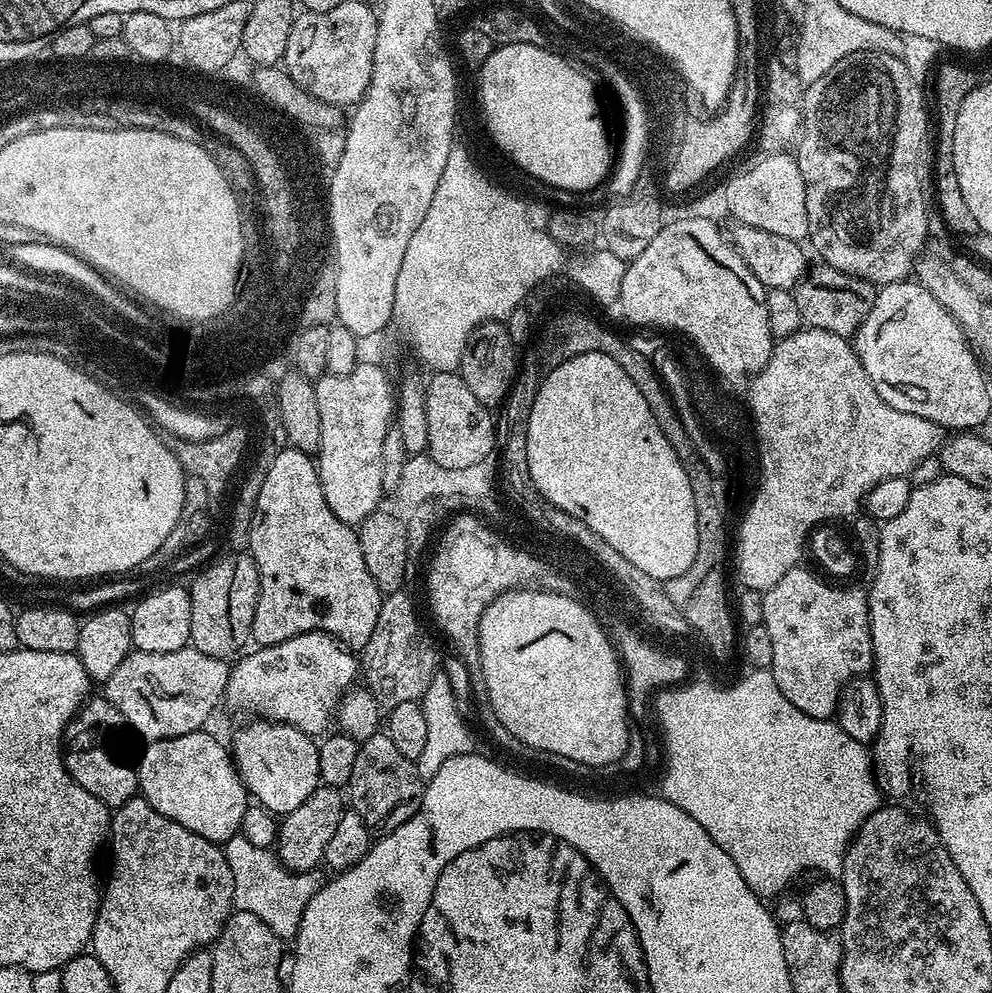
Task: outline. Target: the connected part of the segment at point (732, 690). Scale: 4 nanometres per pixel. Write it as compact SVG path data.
M752 670L747 673L749 676L741 678L737 684L732 684L729 688L715 688L712 684L688 684L681 683L679 686L669 686L656 693L654 697L654 716L660 719L660 728L664 731L662 737L662 752L667 758L668 769L664 772L664 789L662 795L665 800L669 800L678 810L686 810L730 858L734 858L734 866L746 878L746 886L761 898L776 896L799 872L804 872L807 868L817 868L817 873L828 878L836 878L843 873L844 856L848 853L848 846L852 843L852 837L856 831L866 822L870 814L874 814L877 808L881 807L882 789L877 781L874 771L874 761L869 749L862 742L854 742L846 730L842 730L835 719L810 718L810 714L802 714L782 690L778 690L778 682L774 682L771 671Z

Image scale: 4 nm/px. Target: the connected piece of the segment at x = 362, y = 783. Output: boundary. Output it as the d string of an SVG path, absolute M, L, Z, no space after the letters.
M377 730L370 738L359 741L359 746L358 758L354 758L354 774L350 774L350 782L346 785L347 803L351 811L356 812L362 822L366 822L369 833L383 834L398 830L398 826L402 826L402 822L409 820L420 808L426 782L418 774L416 761L401 754L383 731Z

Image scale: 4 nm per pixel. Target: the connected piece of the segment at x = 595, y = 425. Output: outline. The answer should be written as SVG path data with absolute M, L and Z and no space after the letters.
M578 354L577 357L562 362L545 378L537 392L537 397L534 398L533 408L530 410L526 430L526 459L528 460L529 478L543 499L557 507L558 510L580 519L598 538L604 539L615 551L622 554L622 558L626 558L646 574L662 581L674 579L682 575L694 562L695 554L698 552L698 518L694 510L694 494L690 490L690 478L686 474L684 464L678 458L678 454L670 446L666 434L662 434L650 406L646 406L646 398L642 398L641 391L634 386L633 379L622 370L622 366L618 362L614 362L614 359L608 358L606 354Z

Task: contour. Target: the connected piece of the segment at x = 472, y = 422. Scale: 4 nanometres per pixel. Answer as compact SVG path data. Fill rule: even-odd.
M459 371L438 372L431 378L433 380L424 388L426 430L431 433L432 451L435 452L436 460L452 468L470 465L488 452L490 442L497 442L497 433L489 431L488 417L480 411L483 403L474 398L470 386L466 386Z

